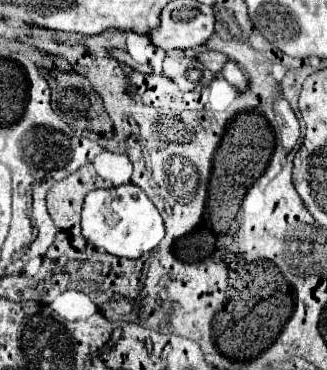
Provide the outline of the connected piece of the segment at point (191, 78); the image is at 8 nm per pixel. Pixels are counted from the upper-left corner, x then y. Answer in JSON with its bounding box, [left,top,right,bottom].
[162,55,212,91]

